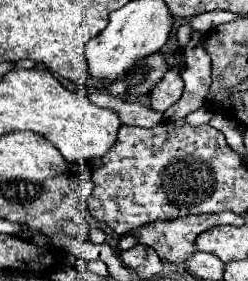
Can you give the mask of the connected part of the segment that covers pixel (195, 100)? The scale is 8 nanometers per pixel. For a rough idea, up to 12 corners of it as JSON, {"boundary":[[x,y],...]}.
{"boundary":[[203,36],[185,48],[185,92],[163,118],[183,120],[205,102],[211,64]]}

